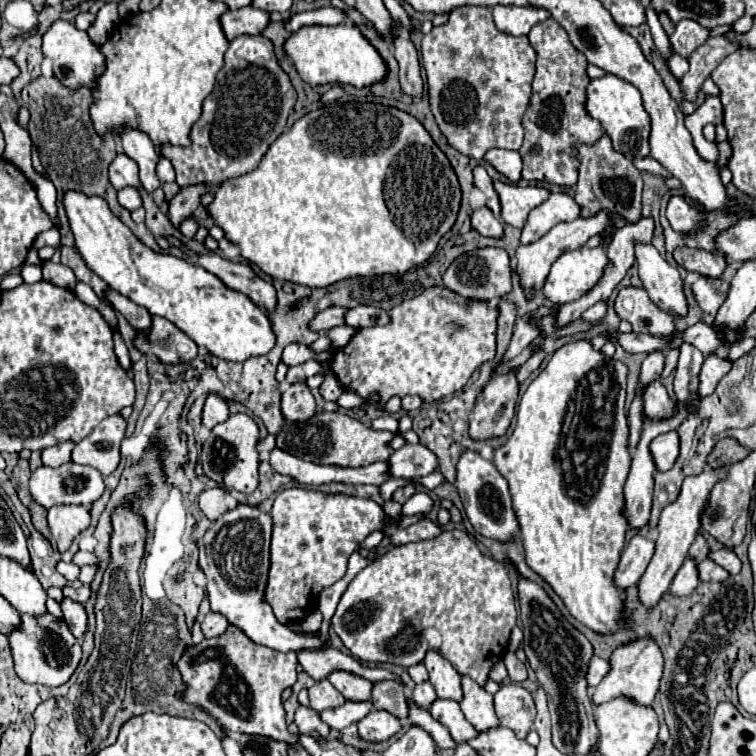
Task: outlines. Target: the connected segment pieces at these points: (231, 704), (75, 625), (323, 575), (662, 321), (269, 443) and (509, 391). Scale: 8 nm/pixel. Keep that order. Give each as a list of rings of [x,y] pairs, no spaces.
[[[230,626],[222,636],[202,640],[198,646],[188,646],[180,658],[178,670],[188,686],[184,700],[210,712],[226,732],[242,732],[266,736],[288,746],[300,744],[298,734],[288,732],[282,692],[296,682],[296,652],[276,652],[252,642],[240,628]]]
[[[70,598],[62,600],[62,614],[64,614],[64,622],[68,624],[70,632],[80,640],[86,632],[86,610],[82,604],[72,602]]]
[[[302,488],[282,490],[276,496],[270,514],[274,532],[264,602],[272,606],[280,624],[302,622],[318,606],[320,592],[346,574],[348,556],[358,550],[364,538],[374,530],[384,532],[394,546],[432,540],[442,534],[442,528],[430,518],[420,518],[408,528],[400,528],[400,520],[386,522],[384,508],[374,500]]]
[[[622,288],[616,298],[616,312],[622,320],[628,320],[636,332],[664,338],[676,336],[674,316],[654,306],[644,288]]]
[[[268,434],[266,438],[262,438],[262,440],[258,440],[258,444],[256,444],[256,448],[258,448],[258,452],[260,452],[260,460],[268,460],[268,456],[270,456],[270,452],[274,450],[276,446],[275,441],[276,435]]]
[[[516,372],[496,374],[484,388],[484,398],[476,404],[470,416],[470,436],[472,438],[494,438],[502,436],[512,418],[518,400],[520,384]]]

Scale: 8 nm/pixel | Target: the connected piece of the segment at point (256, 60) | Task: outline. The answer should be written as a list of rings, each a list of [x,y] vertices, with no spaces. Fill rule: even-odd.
[[[248,34],[232,40],[216,86],[204,100],[200,120],[192,126],[190,144],[162,146],[162,154],[176,170],[176,182],[182,188],[198,182],[220,184],[252,172],[270,144],[284,132],[294,102],[296,90],[276,60],[272,40]]]

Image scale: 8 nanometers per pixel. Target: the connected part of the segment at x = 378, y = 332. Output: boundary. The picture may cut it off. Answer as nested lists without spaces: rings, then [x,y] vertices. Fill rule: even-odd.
[[[440,286],[428,288],[428,292],[404,300],[404,304],[388,310],[388,314],[390,324],[358,330],[348,346],[336,350],[332,360],[334,374],[342,380],[346,388],[364,398],[368,398],[372,392],[380,394],[380,402],[374,404],[376,408],[384,408],[384,404],[392,396],[404,398],[406,394],[418,394],[424,402],[436,402],[448,394],[462,390],[462,386],[480,364],[494,360],[498,310],[490,310],[488,304],[468,304],[468,300],[460,300],[460,296],[452,296],[448,288]]]

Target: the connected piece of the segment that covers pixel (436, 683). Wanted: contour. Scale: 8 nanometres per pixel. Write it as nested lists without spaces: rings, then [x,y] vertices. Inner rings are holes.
[[[428,652],[424,666],[430,674],[430,684],[434,686],[440,700],[460,702],[464,698],[460,674],[452,668],[452,664],[448,664],[448,660],[444,660],[438,652]]]

